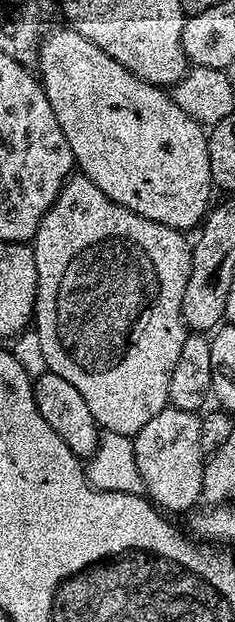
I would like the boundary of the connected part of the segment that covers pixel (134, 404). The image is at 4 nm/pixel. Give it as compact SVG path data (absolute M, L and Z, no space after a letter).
M72 176L65 181L55 204L48 209L46 216L40 222L34 241L31 243L34 252L34 264L38 268L38 288L36 289L36 313L34 328L38 332L38 340L42 340L42 356L46 356L48 370L62 376L69 384L74 384L86 400L90 408L90 416L101 428L118 432L122 436L132 438L142 428L146 428L149 420L154 420L158 412L169 409L168 393L170 392L170 372L174 372L174 363L182 352L182 344L186 337L186 327L182 316L182 296L186 292L186 280L190 276L192 263L192 247L189 239L181 231L171 230L168 226L158 224L154 220L146 220L110 200L102 188L95 186L89 178Z

